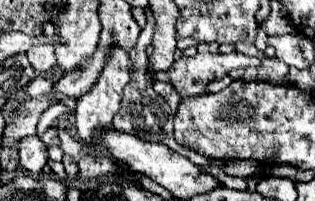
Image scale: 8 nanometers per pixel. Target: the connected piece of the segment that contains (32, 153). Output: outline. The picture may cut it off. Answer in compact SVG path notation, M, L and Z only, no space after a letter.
M30 135L18 143L18 159L26 171L38 175L48 159L46 145L38 139L38 135Z

